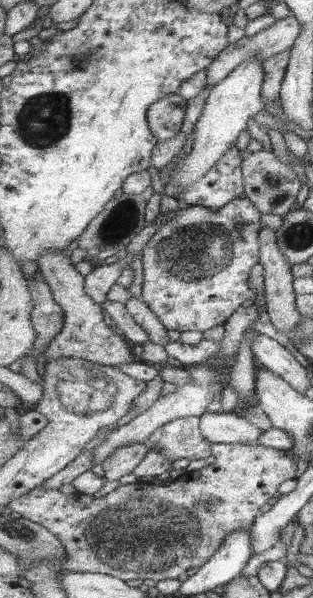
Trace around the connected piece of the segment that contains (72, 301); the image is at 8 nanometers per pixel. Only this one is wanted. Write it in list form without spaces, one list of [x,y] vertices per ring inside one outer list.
[[[49,249],[39,257],[38,270],[53,289],[55,300],[65,310],[65,327],[61,334],[57,335],[43,354],[37,356],[43,364],[49,363],[51,359],[59,357],[73,357],[85,359],[109,366],[119,366],[119,364],[137,363],[139,359],[135,357],[133,346],[124,335],[115,332],[107,326],[104,308],[95,302],[85,288],[86,276],[79,274],[75,264],[71,262],[71,256],[65,254],[65,249]]]

